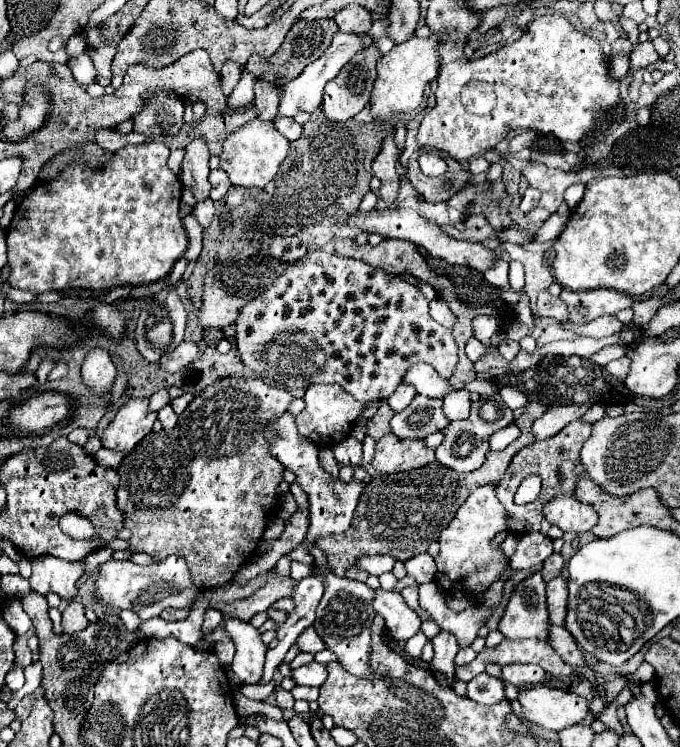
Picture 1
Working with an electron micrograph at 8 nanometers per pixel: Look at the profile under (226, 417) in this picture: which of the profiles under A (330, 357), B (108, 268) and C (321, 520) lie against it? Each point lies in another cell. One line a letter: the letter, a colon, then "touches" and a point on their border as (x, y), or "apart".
A: touches (265, 380)
B: apart
C: touches (269, 443)

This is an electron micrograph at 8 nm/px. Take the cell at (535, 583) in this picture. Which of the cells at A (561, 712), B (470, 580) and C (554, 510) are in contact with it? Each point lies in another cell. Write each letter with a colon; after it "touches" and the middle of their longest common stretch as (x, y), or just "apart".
A: apart
B: apart
C: apart

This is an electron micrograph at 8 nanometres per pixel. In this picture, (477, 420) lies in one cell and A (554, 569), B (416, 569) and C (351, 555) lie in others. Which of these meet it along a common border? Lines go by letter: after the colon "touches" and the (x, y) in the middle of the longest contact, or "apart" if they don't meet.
A: apart
B: apart
C: touches (462, 471)

